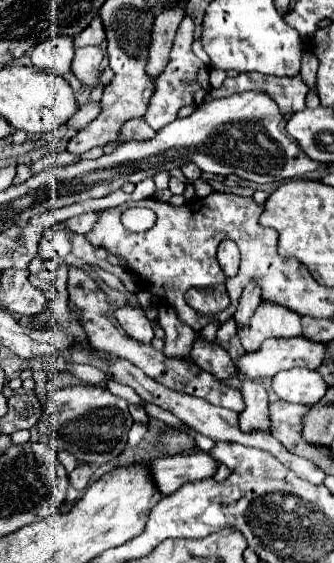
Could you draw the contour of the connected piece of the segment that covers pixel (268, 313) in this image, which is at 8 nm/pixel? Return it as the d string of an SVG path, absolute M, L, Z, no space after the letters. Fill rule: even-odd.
M260 305L250 319L250 325L238 331L238 337L248 353L260 349L266 339L290 339L300 335L300 317L288 309L278 309L278 305Z

